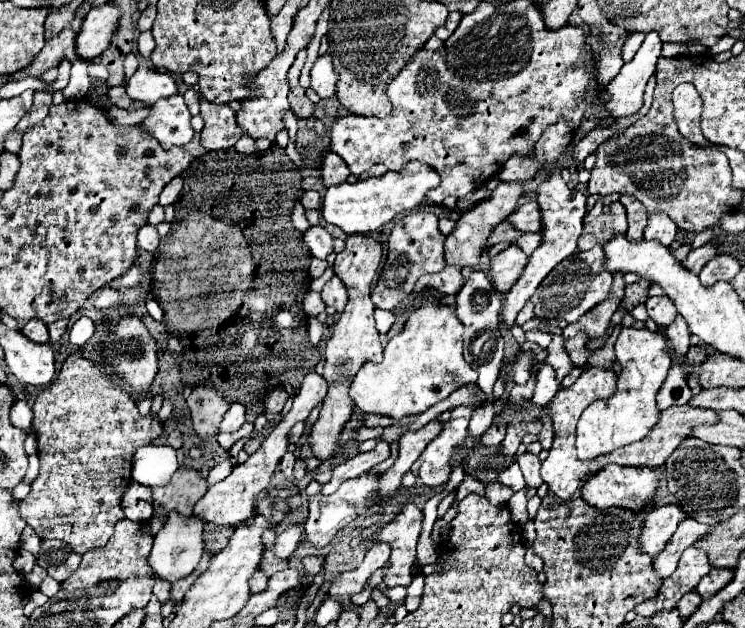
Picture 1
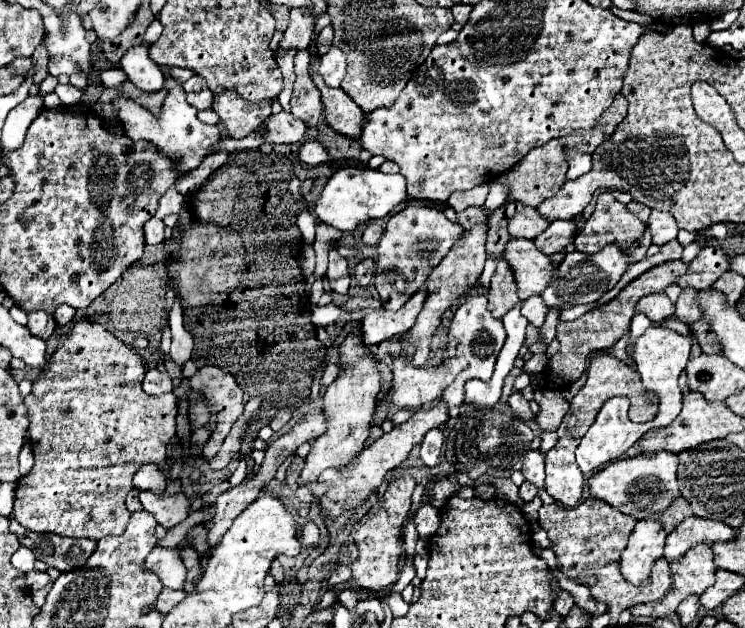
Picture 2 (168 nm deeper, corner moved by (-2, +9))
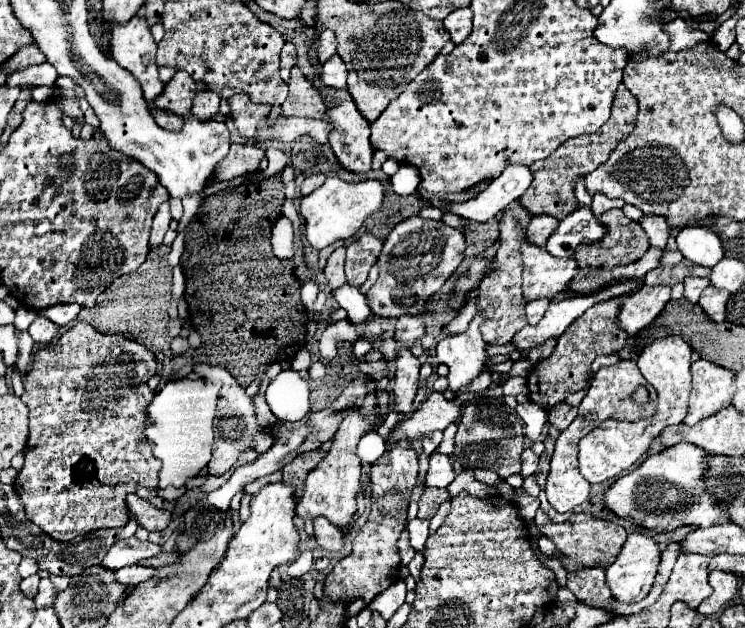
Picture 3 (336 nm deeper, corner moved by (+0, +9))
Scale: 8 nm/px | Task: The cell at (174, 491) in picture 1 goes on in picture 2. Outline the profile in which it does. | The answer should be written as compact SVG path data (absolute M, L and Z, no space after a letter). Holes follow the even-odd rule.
M140 492L140 502L146 512L150 512L156 522L164 528L172 528L180 524L190 510L190 500L178 492L178 494L154 494L154 492Z

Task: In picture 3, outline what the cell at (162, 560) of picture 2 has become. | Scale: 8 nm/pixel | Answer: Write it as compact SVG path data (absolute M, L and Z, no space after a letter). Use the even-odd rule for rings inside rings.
M140 564L126 566L124 570L116 570L116 580L122 582L124 586L136 586L140 582L146 582L148 578L154 578L154 576L156 576L156 568L140 566Z

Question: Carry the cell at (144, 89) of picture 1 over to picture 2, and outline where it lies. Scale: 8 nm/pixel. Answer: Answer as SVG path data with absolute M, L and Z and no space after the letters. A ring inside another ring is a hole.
M132 46L120 60L120 68L128 74L130 82L144 92L158 92L164 88L166 76L162 68L150 60L148 46Z

